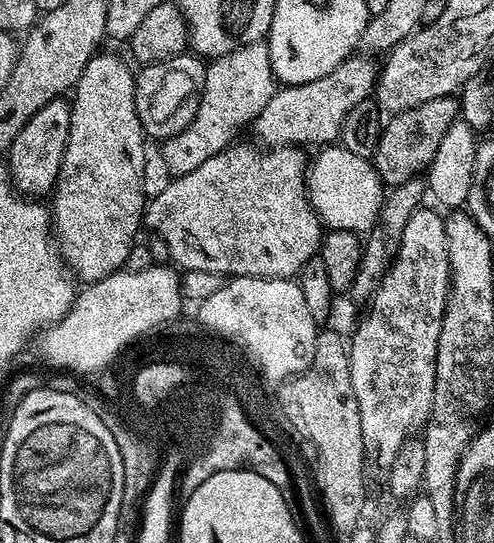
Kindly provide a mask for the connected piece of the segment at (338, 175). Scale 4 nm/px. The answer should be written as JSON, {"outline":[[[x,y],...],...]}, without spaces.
{"outline":[[[326,145],[318,156],[311,158],[306,173],[306,195],[323,228],[369,233],[378,222],[384,198],[384,184],[373,162],[350,153],[341,145]]]}

